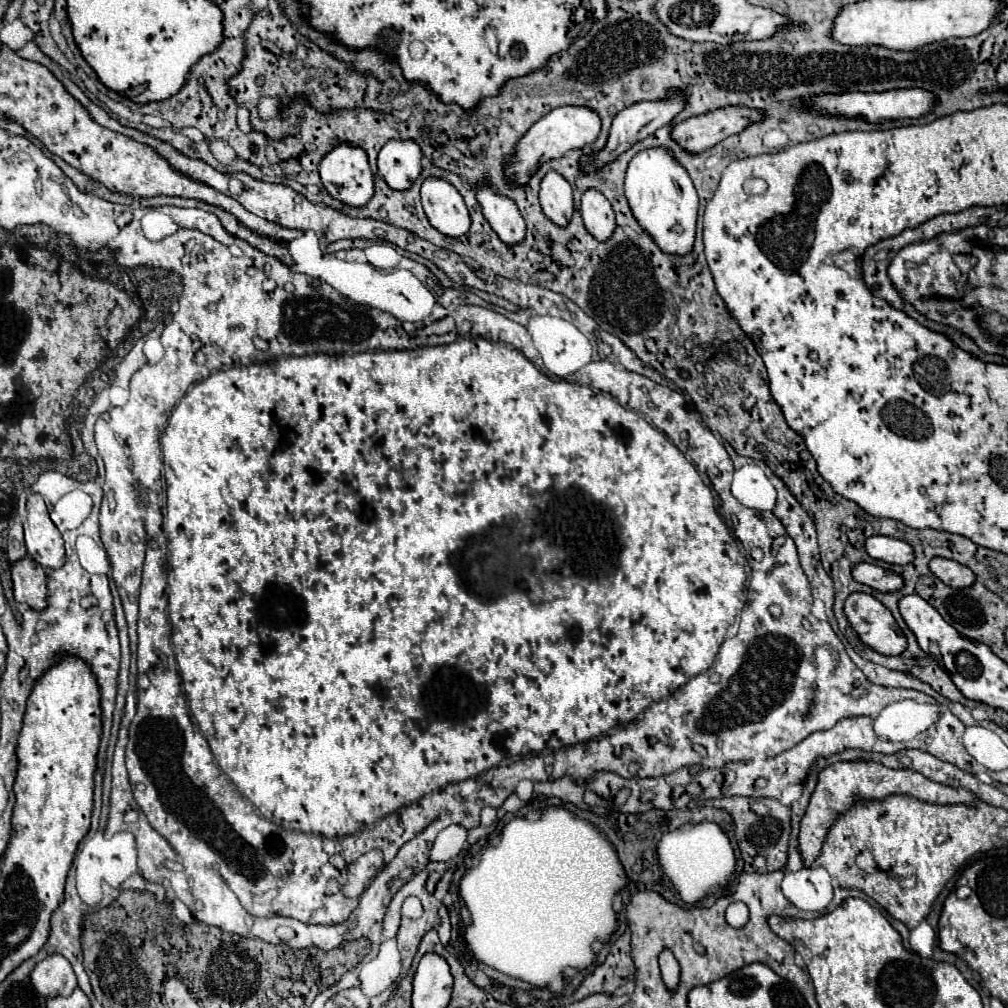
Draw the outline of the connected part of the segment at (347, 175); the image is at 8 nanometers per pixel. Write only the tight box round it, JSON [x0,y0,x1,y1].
[319,142,373,206]

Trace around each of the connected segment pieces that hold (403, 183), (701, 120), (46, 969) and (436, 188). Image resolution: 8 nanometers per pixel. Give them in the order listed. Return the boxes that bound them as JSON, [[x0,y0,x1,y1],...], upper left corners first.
[[377,140,423,190],[671,106,761,154],[31,954,77,998],[421,178,471,236]]

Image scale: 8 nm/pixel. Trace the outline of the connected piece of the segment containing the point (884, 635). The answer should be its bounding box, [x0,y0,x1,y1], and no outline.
[845,592,907,656]

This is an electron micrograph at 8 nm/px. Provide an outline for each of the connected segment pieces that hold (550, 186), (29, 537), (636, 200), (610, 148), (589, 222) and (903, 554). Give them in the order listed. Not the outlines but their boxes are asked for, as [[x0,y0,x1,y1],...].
[[539,170,573,226],[25,494,65,568],[625,146,697,254],[585,88,687,166],[581,188,615,240],[865,536,915,564]]

